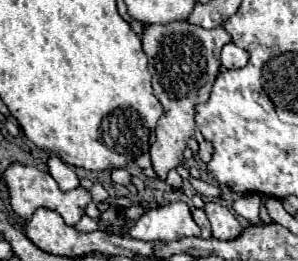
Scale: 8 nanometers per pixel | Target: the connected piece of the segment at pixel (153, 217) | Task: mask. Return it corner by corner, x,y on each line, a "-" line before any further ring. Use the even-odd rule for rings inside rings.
172,202
158,208
156,212
146,212
130,228
130,238
144,242
172,242
186,236
200,236
198,224
184,202

